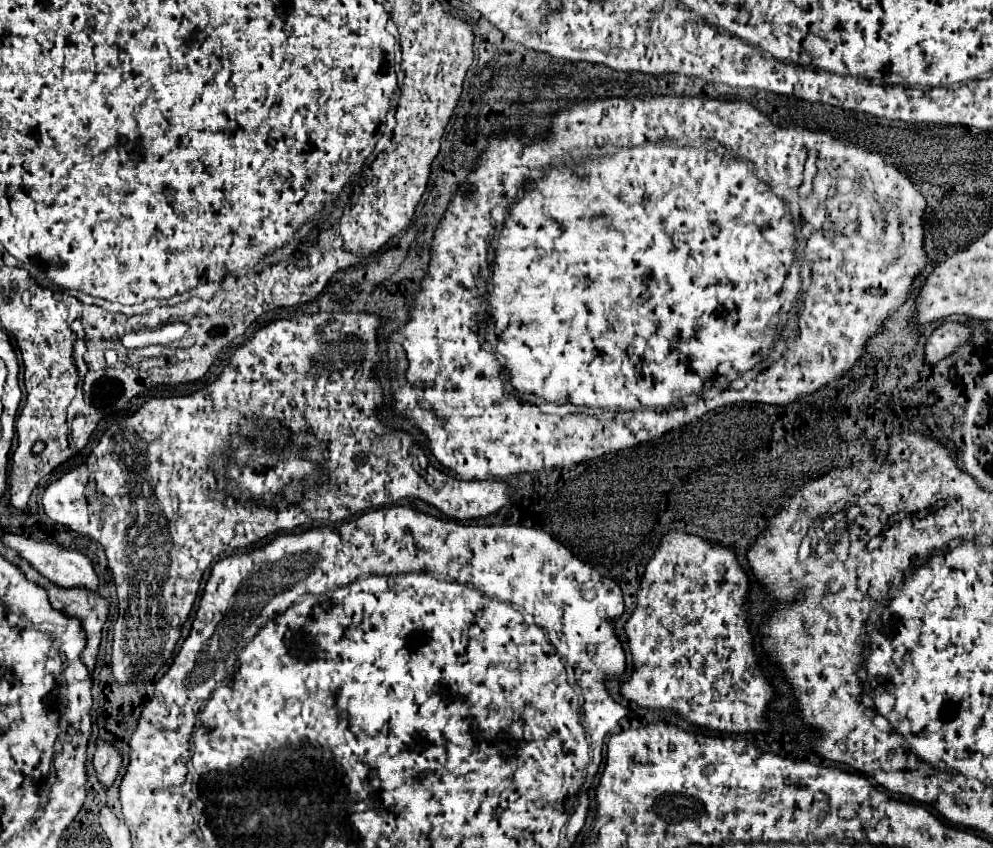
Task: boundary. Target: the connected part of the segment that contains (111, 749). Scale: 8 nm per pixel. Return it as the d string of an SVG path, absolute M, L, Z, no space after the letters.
M99 742L97 752L93 756L93 766L95 766L97 778L103 784L103 788L111 788L111 784L115 782L115 778L119 774L119 768L121 768L119 750L107 742Z

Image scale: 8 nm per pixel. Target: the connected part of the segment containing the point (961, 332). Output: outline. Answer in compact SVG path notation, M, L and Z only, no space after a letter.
M945 322L941 324L925 344L925 362L935 364L949 356L959 344L963 344L969 338L969 332L963 324L957 322Z

